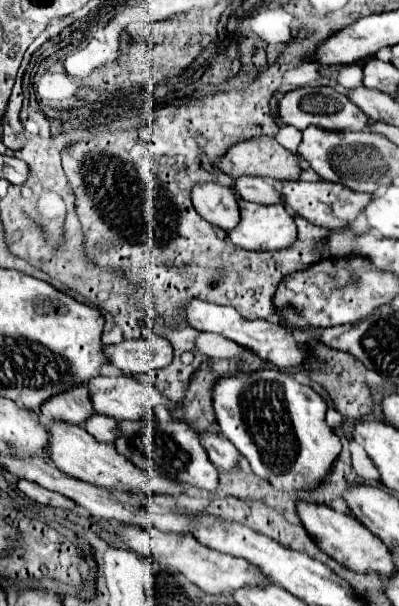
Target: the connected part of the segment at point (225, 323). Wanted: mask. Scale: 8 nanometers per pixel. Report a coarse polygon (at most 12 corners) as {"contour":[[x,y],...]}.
{"contour":[[202,300],[190,326],[222,334],[278,368],[300,366],[310,348],[276,320],[244,320]]}

